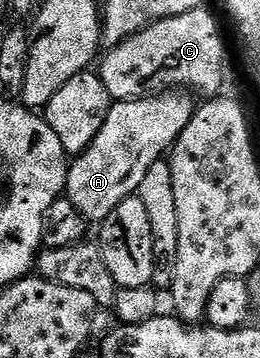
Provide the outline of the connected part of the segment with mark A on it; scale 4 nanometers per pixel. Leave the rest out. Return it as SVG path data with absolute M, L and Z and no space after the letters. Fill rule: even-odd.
M175 90L147 99L113 102L102 129L98 131L98 137L94 137L91 145L71 160L68 168L66 197L78 209L78 213L82 213L82 217L88 220L89 224L103 223L106 217L110 217L110 213L114 213L118 205L122 205L122 201L133 198L139 192L150 165L161 162L171 152L172 144L176 142L182 129L186 129L186 125L192 119L194 102L192 103L191 98L193 99L191 94Z

